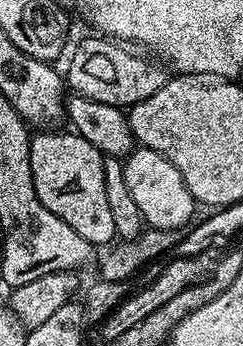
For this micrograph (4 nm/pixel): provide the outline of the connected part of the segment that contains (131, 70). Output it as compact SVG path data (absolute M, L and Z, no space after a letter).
M96 39L100 40L82 41L68 64L66 84L75 95L127 110L150 98L150 94L158 94L158 90L162 90L162 86L170 79L163 63L147 55L135 56L134 53L127 52L132 50L111 39Z

